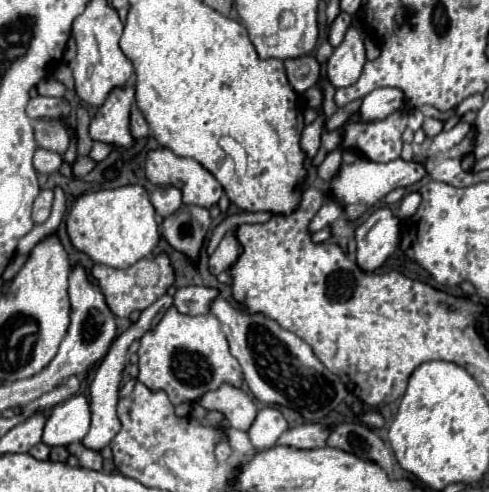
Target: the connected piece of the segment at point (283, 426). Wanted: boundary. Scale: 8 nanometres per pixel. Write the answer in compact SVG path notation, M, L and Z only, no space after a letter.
M262 407L248 435L254 447L272 447L286 429L288 429L288 423L276 407Z

